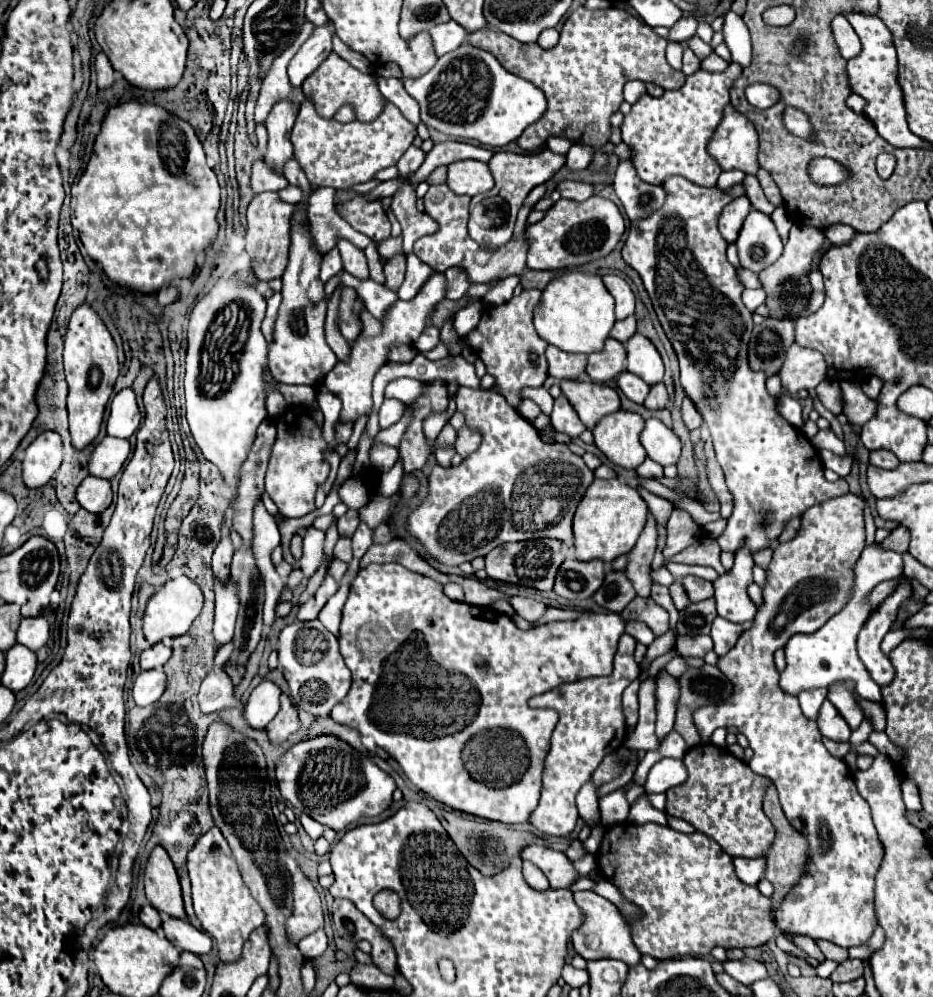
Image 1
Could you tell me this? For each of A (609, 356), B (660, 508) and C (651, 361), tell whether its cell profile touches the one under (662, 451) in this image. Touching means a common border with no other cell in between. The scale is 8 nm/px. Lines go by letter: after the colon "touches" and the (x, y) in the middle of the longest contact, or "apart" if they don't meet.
A: apart
B: apart
C: apart

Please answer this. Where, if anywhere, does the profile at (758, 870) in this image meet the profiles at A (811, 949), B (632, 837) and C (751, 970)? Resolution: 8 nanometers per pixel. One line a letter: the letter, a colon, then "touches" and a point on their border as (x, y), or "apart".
A: apart
B: touches (739, 877)
C: apart

